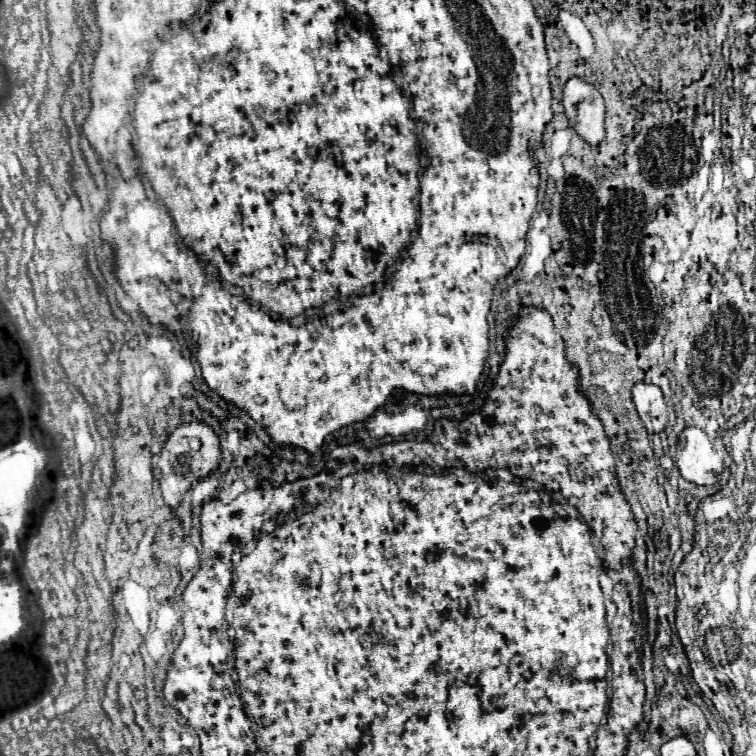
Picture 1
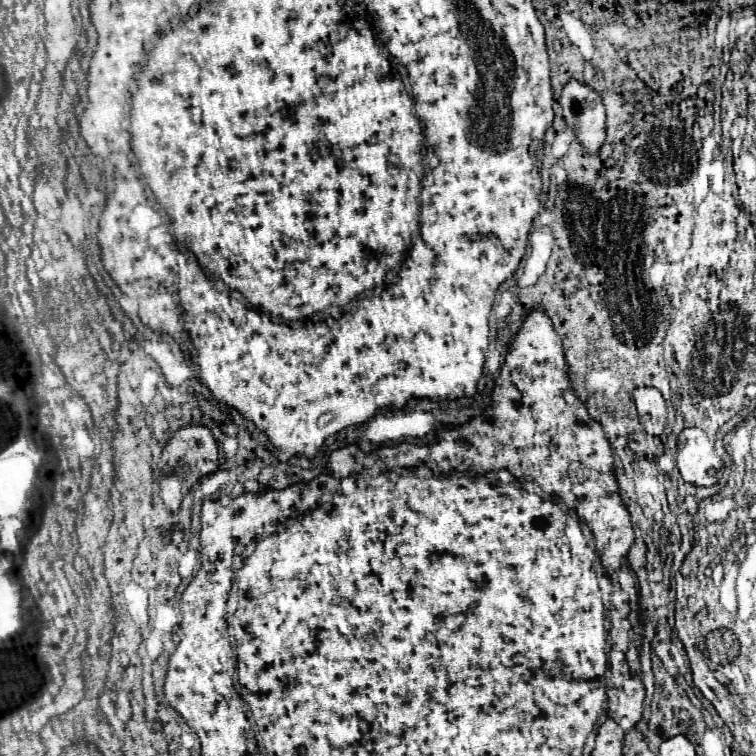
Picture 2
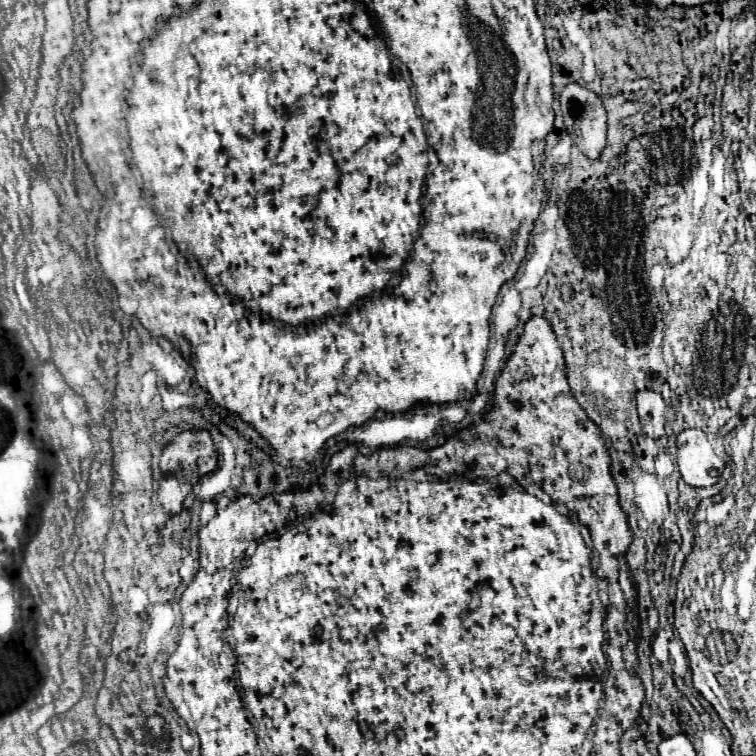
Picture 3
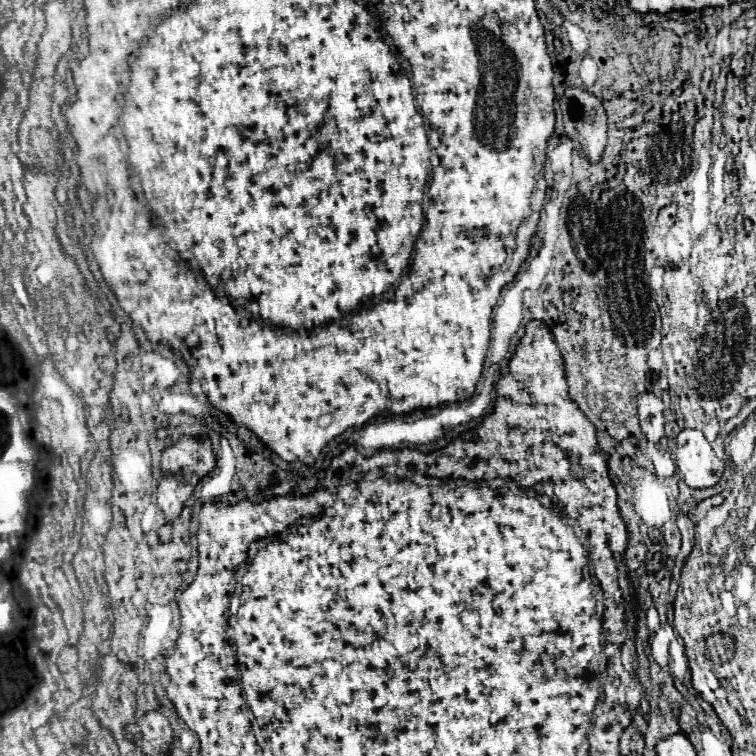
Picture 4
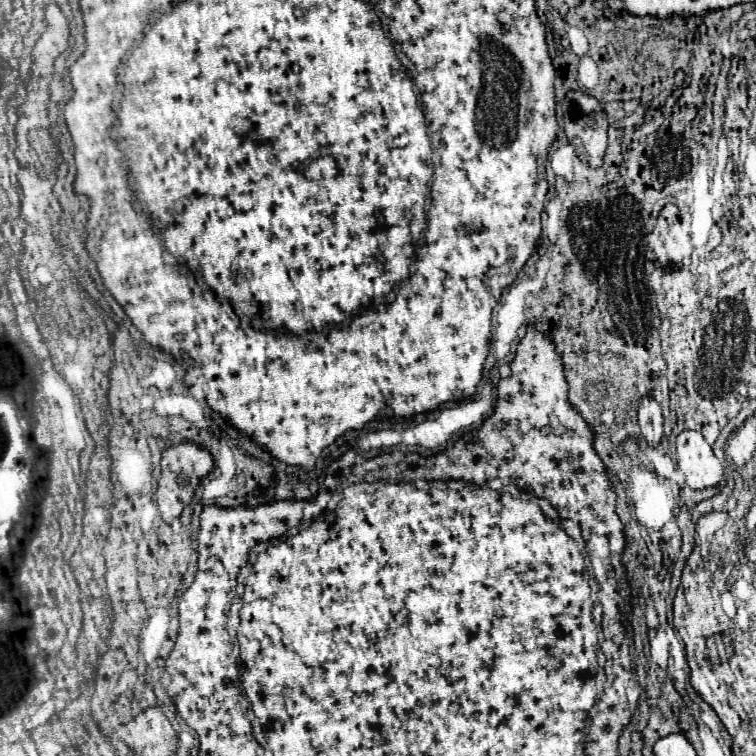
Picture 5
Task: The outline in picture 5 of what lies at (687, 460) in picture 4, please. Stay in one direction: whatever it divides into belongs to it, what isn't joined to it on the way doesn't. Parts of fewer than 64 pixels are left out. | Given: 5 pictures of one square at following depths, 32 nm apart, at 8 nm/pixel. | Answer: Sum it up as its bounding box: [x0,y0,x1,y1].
[676,432,724,488]

